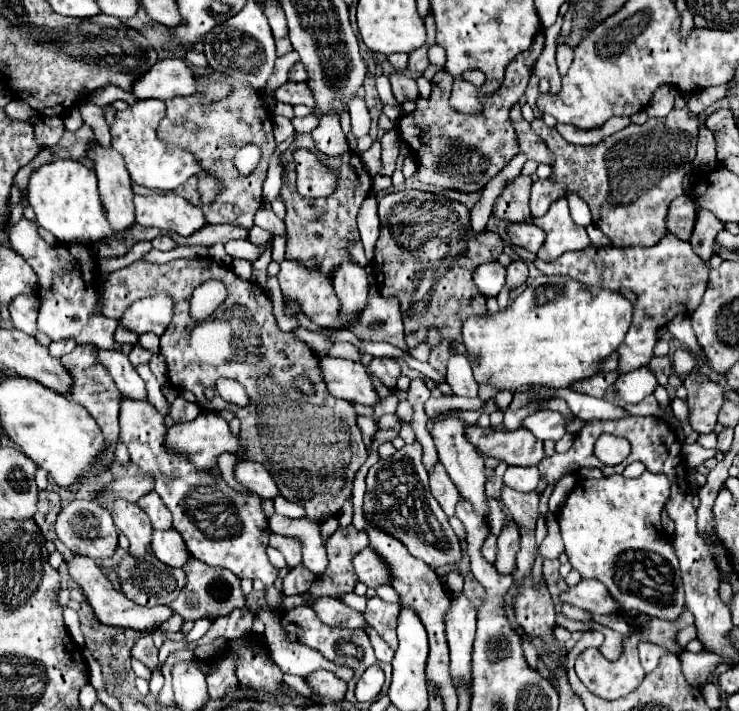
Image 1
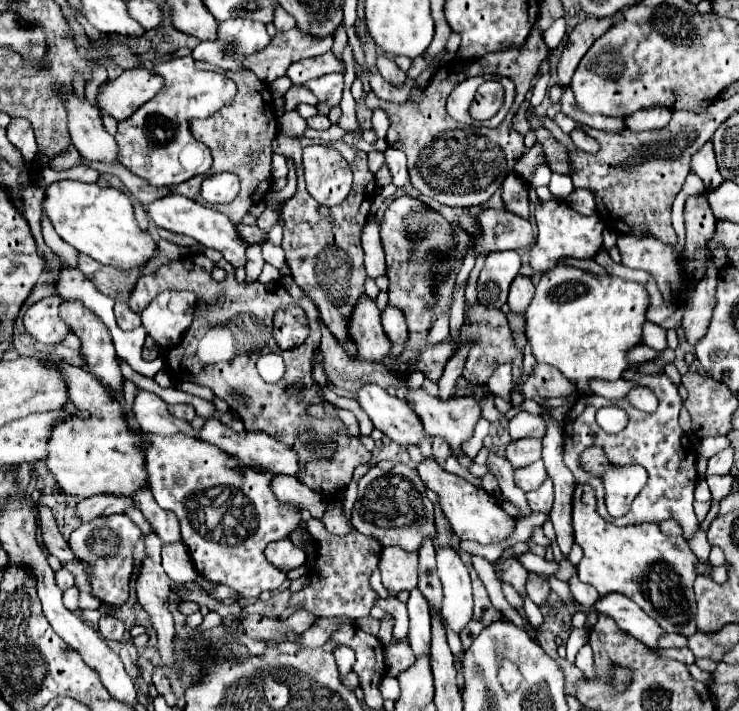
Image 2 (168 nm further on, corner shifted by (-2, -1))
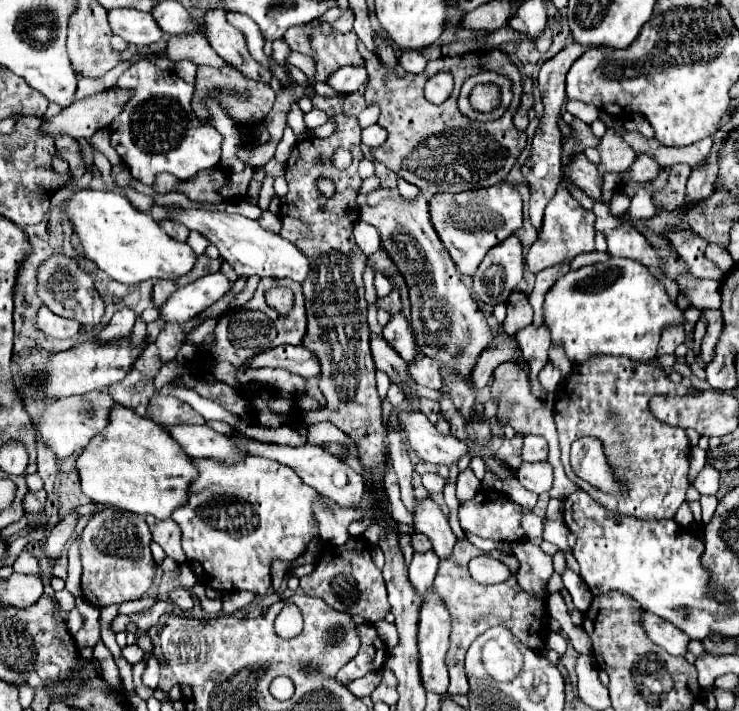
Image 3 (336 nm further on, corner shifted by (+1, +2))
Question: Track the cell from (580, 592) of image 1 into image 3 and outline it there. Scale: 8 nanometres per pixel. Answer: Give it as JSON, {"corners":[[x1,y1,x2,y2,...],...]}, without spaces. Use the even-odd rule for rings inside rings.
{"corners":[[643,612,641,618,643,618,645,632,649,634,649,638,657,646,665,648,673,656,685,656,687,654,687,644,691,642,691,638,685,632,681,632,677,626,673,626,671,622,667,622,667,620,651,614,651,612]]}

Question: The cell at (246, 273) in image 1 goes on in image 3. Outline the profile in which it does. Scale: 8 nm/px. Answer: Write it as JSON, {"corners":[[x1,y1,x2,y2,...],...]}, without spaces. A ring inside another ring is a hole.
{"corners":[[171,208,173,222,187,226,189,230,199,230,211,244,215,244,221,252,221,258,231,264,231,268,239,276,269,276,269,278,293,278,295,282,303,282,309,274,307,256,289,240,281,238,265,230,259,222,249,220,239,214,225,212,209,212,209,210,189,210,189,208]]}

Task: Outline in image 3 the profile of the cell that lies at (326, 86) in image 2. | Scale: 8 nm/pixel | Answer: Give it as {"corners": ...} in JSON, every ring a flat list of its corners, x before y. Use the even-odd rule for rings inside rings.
{"corners":[[343,66,339,68,331,78,329,78,329,86,333,86,335,90,341,92,357,92,359,86,363,86,367,82,367,70,359,68,359,66]]}

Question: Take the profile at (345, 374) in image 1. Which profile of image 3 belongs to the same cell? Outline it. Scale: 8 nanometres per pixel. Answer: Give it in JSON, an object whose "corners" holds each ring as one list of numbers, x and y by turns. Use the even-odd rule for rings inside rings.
{"corners":[[403,412,401,430,419,458,435,466,453,466,461,456,469,454,465,440,459,440,455,434,439,434,435,426,421,412]]}

